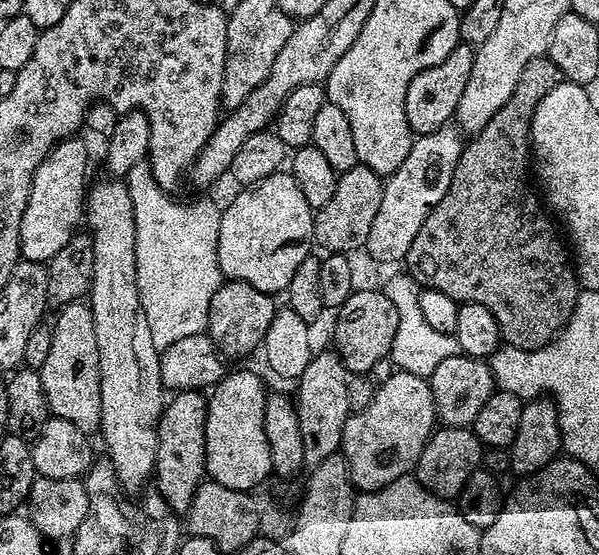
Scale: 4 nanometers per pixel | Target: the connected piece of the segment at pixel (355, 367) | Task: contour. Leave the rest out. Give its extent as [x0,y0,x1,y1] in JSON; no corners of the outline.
[333,289,397,375]

